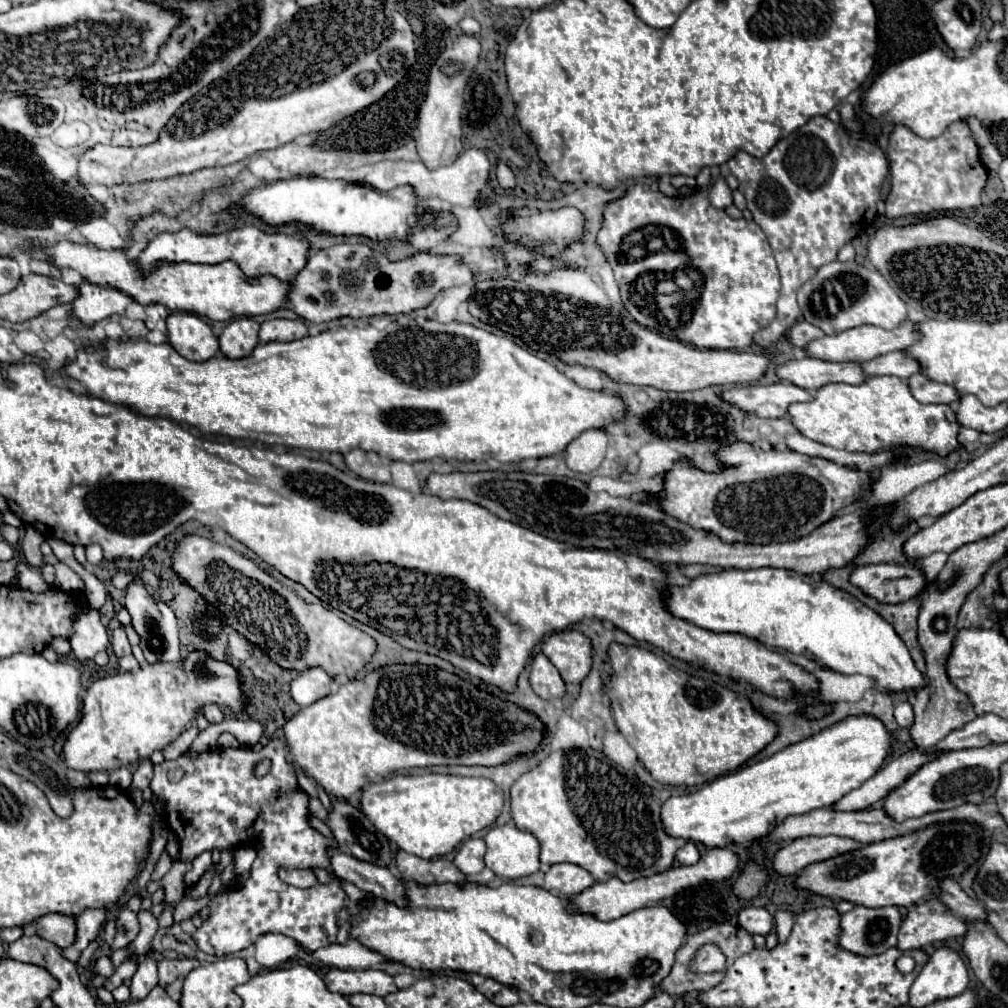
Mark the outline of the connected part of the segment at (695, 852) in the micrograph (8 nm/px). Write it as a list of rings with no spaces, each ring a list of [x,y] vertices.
[[[687,843],[685,847],[681,847],[679,851],[677,851],[677,861],[681,863],[681,865],[695,865],[697,861],[699,861],[699,849],[695,847],[695,843]]]

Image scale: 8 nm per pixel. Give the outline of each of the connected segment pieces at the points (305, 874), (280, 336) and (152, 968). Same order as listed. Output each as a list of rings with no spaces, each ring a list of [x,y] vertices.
[[[287,867],[279,869],[279,879],[287,885],[299,888],[313,887],[317,882],[311,869],[287,869]]]
[[[273,319],[261,323],[259,339],[261,343],[269,341],[295,341],[307,335],[307,327],[301,321],[291,321],[291,319]]]
[[[147,953],[131,979],[131,999],[133,1001],[145,999],[155,985],[157,985],[157,961],[151,957],[151,953]]]

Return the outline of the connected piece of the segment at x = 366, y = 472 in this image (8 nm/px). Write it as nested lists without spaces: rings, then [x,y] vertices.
[[[353,449],[353,451],[345,453],[345,463],[361,479],[377,481],[377,483],[389,483],[391,481],[389,461],[383,459],[383,457],[379,457],[373,451]]]

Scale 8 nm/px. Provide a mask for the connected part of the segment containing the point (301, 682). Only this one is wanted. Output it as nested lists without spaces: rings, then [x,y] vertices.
[[[319,667],[299,673],[299,677],[291,683],[291,697],[297,705],[307,707],[331,693],[331,679]]]

